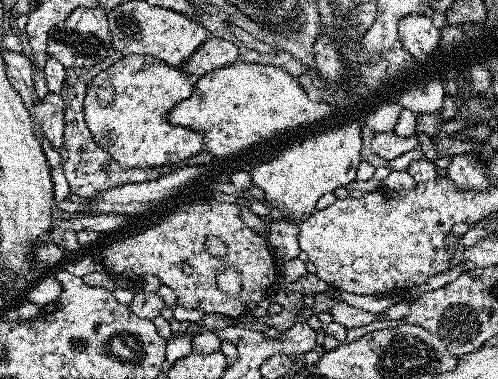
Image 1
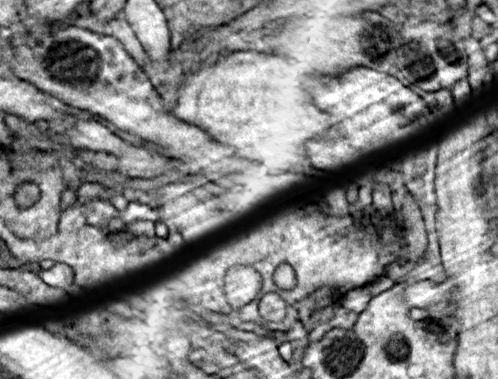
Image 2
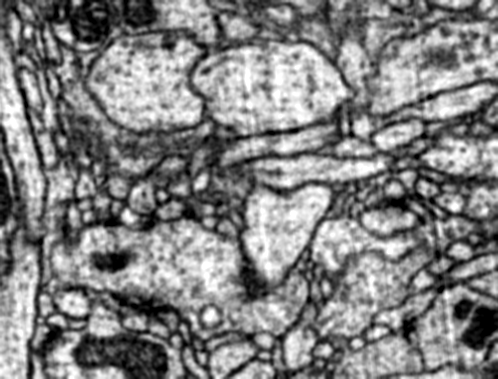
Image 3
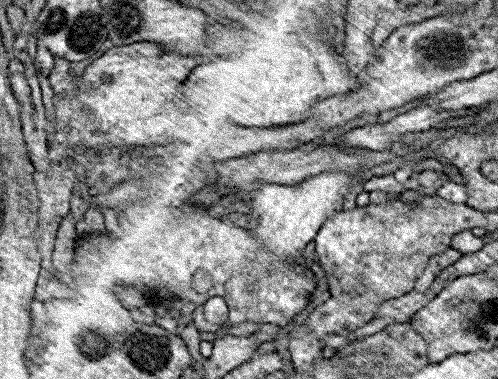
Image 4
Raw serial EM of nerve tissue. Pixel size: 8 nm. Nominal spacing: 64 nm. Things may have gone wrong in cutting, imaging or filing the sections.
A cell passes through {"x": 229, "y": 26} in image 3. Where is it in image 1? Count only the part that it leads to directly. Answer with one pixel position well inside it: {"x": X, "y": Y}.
{"x": 216, "y": 53}

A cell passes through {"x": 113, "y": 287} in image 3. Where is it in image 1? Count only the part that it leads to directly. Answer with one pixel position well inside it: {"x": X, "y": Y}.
{"x": 179, "y": 225}

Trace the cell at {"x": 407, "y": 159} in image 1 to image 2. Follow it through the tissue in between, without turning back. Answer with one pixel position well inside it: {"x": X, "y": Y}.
{"x": 85, "y": 193}

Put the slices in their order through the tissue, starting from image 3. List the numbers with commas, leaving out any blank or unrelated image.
3, 4, 2, 1

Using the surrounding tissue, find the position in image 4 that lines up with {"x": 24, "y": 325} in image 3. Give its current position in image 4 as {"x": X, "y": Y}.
{"x": 19, "y": 335}

